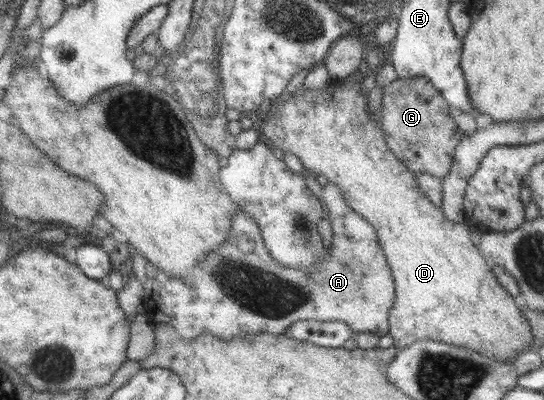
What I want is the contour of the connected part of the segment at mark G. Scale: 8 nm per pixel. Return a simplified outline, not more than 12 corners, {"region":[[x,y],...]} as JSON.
{"region":[[424,76],[381,90],[388,149],[442,179],[464,135]]}

